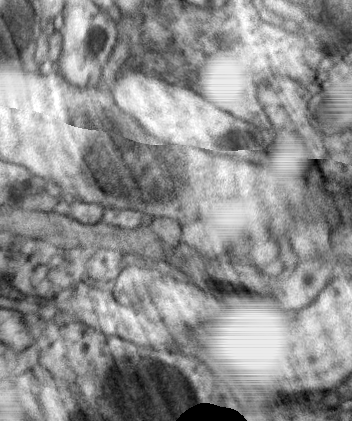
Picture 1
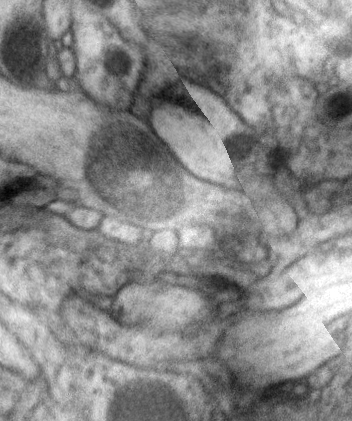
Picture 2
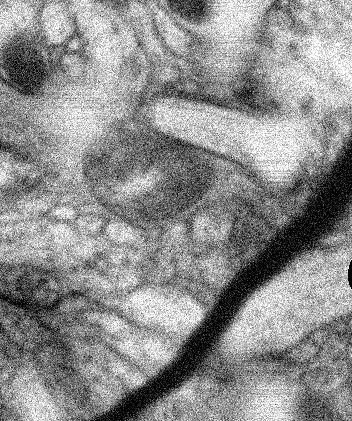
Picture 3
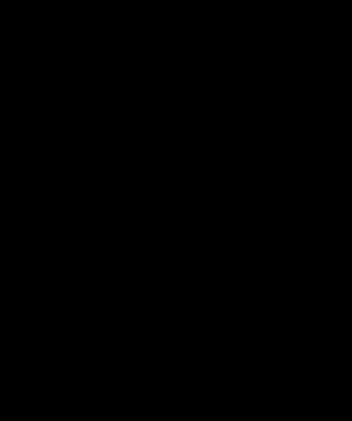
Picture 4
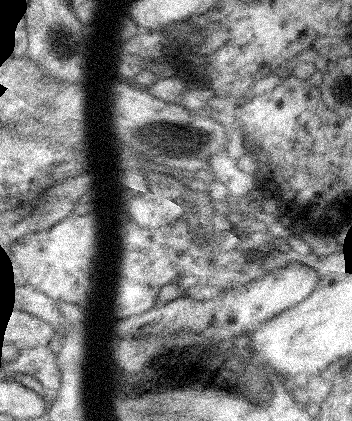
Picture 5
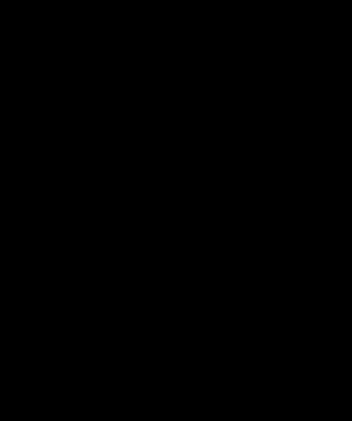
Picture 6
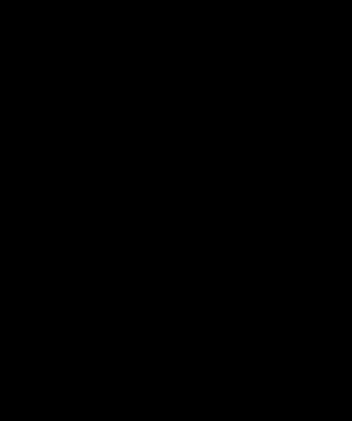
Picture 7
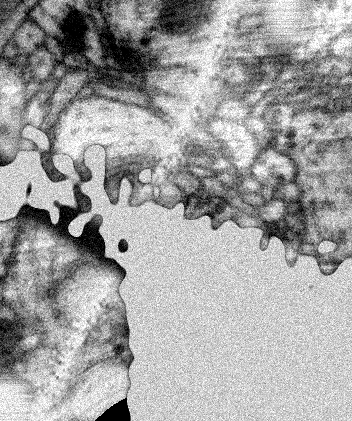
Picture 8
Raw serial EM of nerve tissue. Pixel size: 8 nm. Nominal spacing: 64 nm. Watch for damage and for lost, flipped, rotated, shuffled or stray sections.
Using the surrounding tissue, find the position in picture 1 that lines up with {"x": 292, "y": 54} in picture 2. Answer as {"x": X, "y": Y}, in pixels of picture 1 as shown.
{"x": 283, "y": 60}

